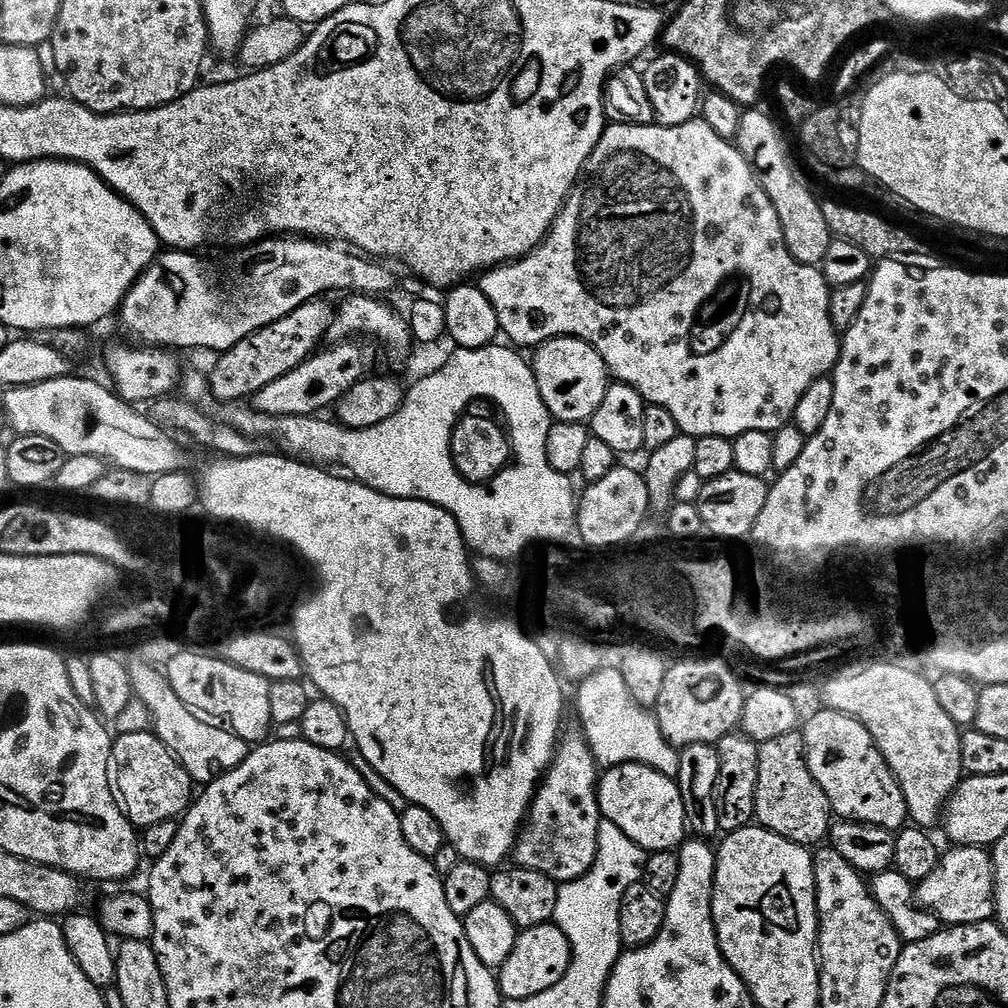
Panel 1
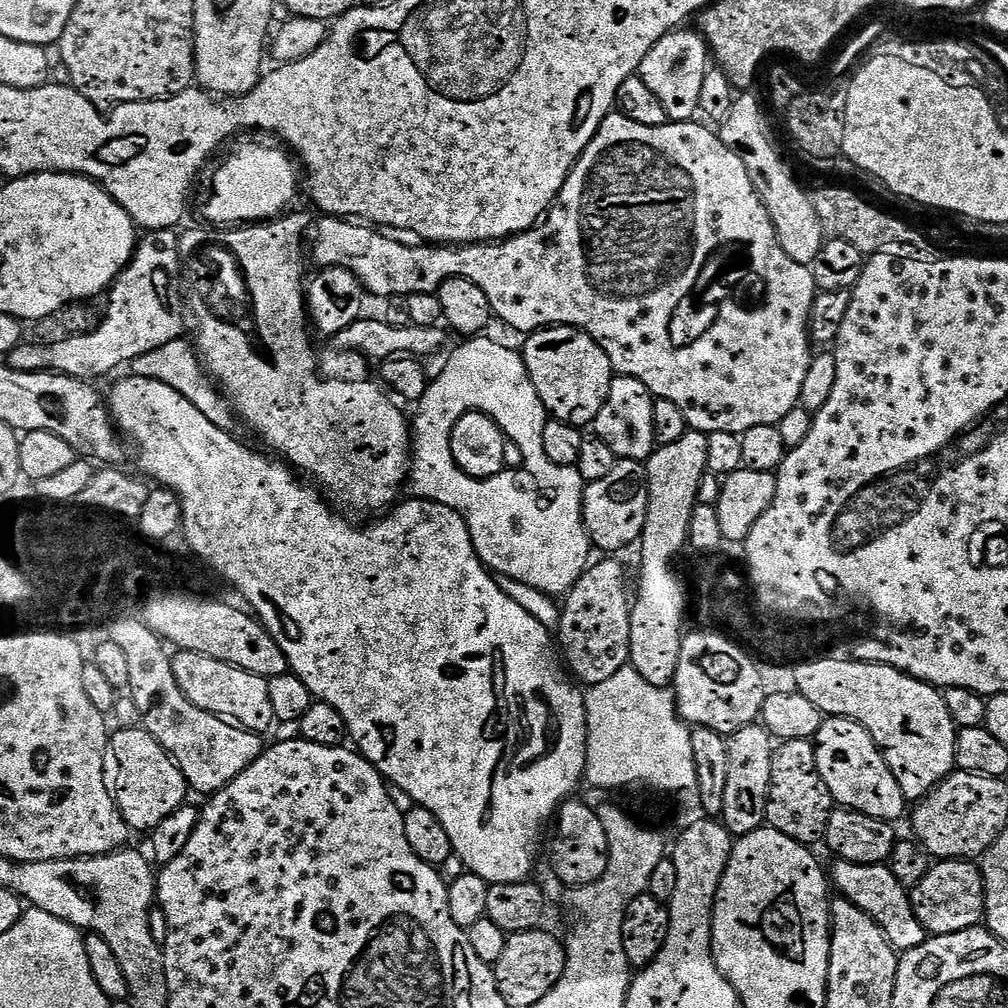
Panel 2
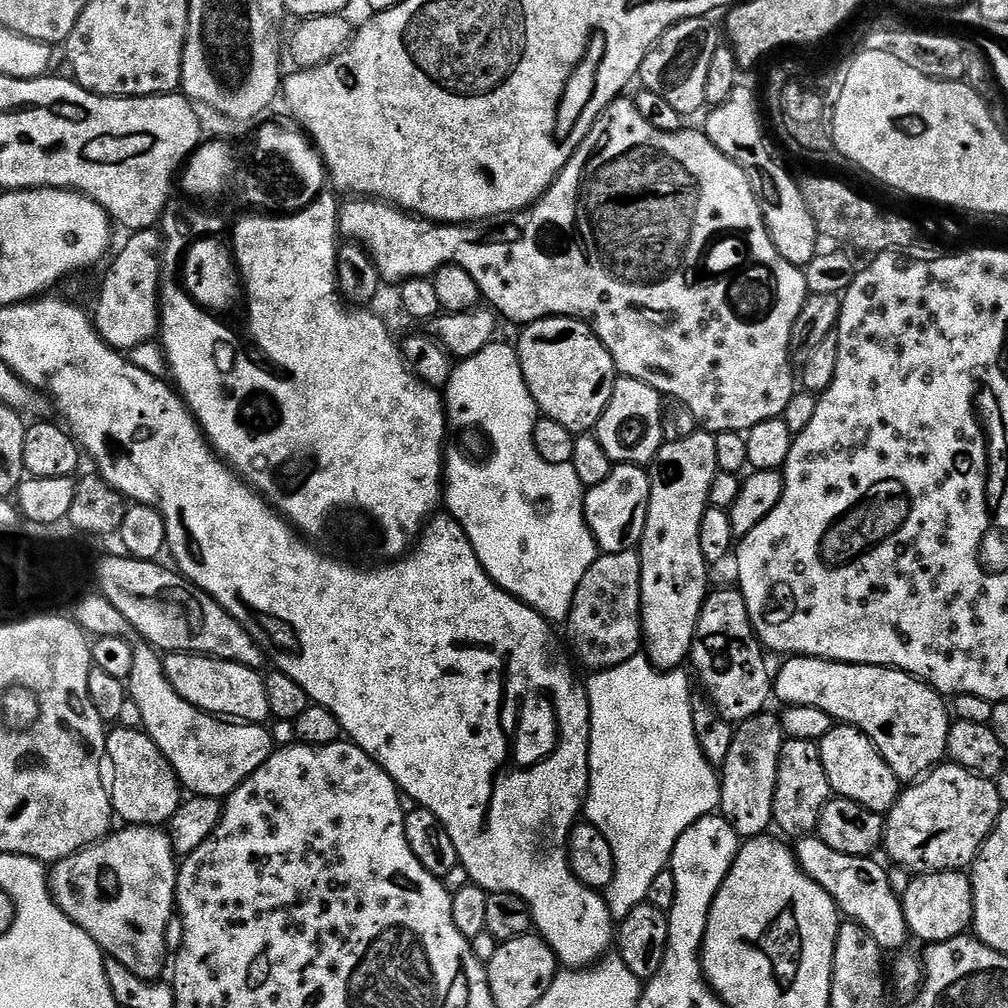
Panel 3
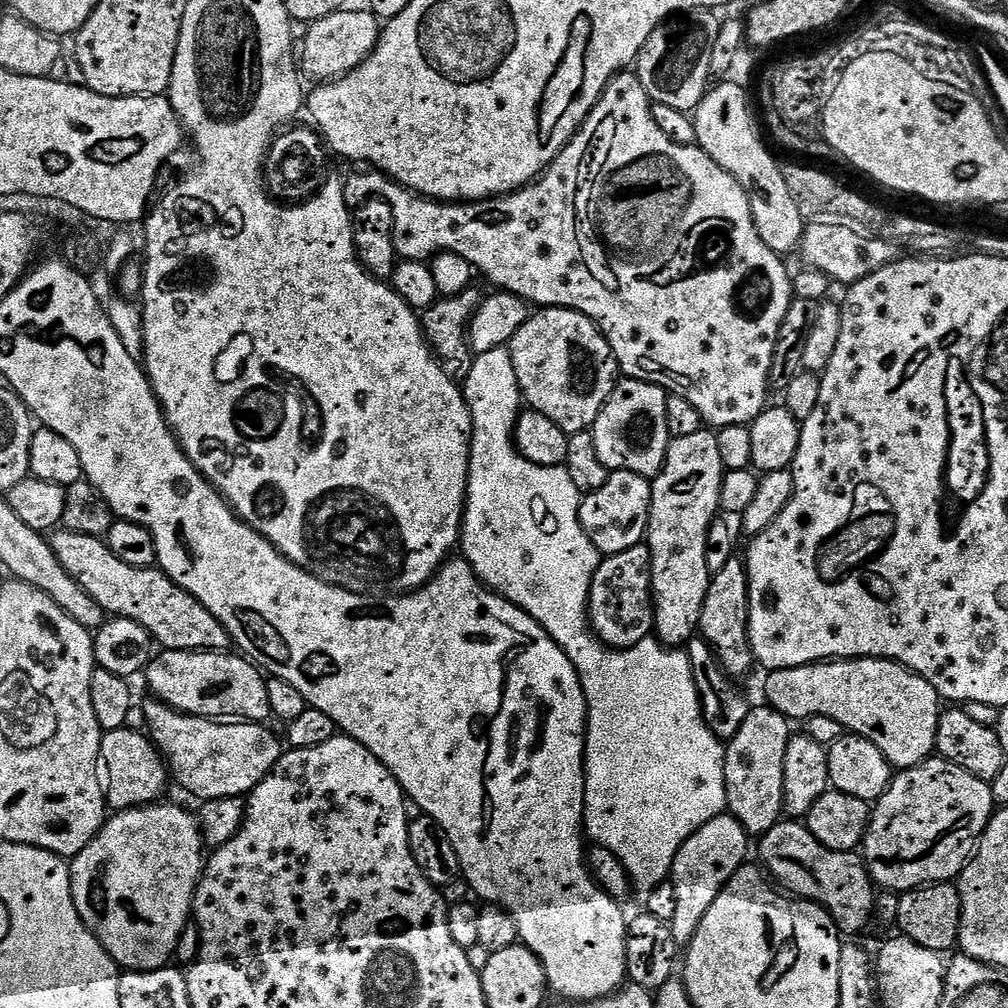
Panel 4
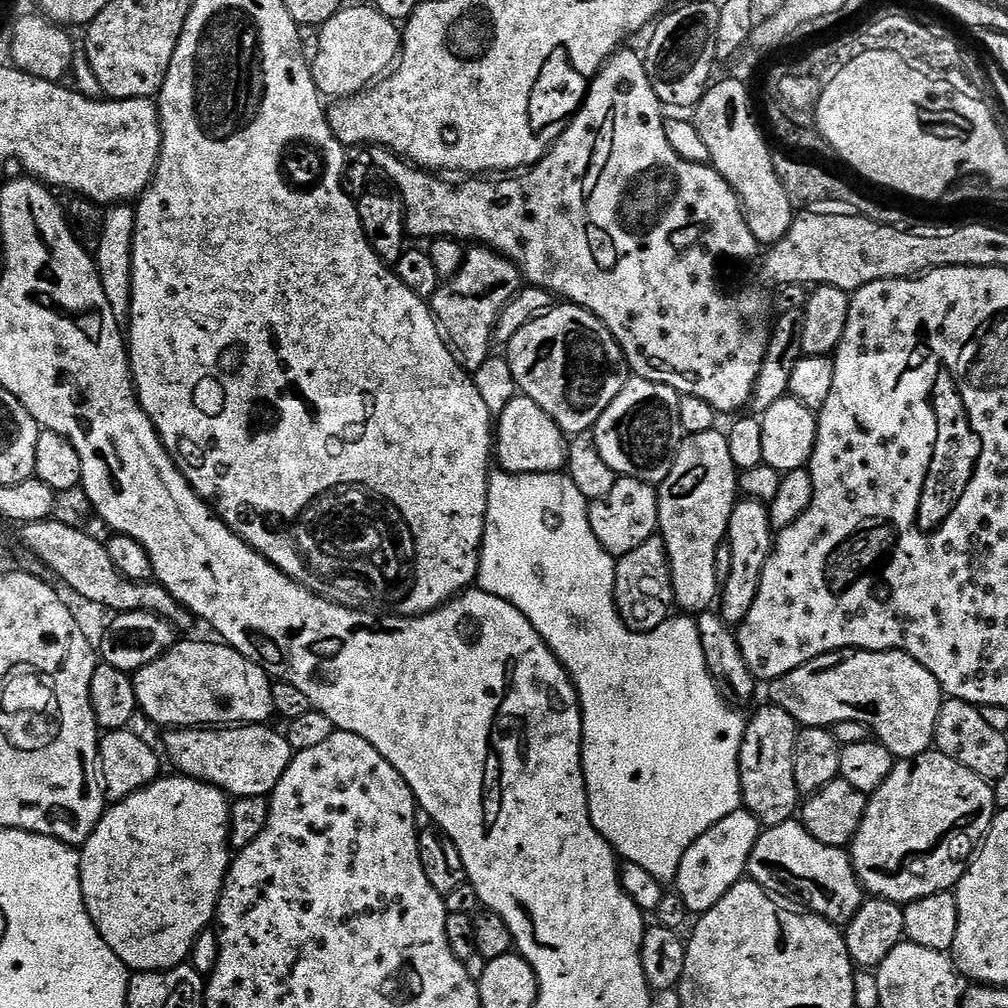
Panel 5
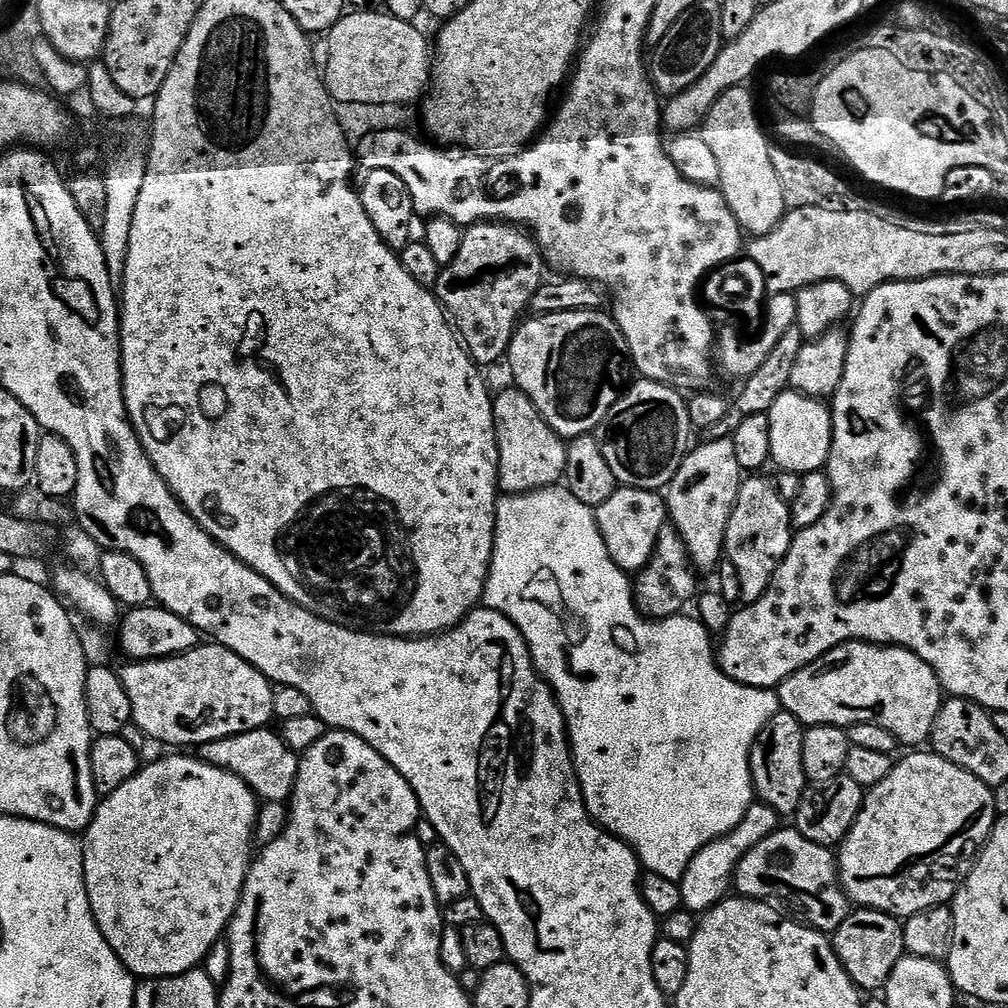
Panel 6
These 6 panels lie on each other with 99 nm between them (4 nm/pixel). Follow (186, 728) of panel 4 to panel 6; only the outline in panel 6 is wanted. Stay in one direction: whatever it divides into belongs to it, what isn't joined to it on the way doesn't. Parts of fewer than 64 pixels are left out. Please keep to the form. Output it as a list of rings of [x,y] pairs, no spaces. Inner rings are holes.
[[[271,727],[201,744],[198,756],[208,764],[225,768],[227,772],[242,778],[242,782],[250,785],[261,801],[288,802],[292,799],[292,791],[298,778],[300,756],[294,750],[290,750],[290,746],[286,746],[286,742],[280,737],[279,731]]]

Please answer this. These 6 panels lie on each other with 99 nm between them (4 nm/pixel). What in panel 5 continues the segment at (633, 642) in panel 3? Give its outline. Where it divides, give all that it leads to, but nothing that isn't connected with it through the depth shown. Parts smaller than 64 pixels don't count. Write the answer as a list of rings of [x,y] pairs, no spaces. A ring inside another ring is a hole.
[[[658,534],[646,538],[638,550],[630,550],[630,554],[616,560],[614,598],[622,622],[635,632],[649,632],[670,619],[668,604],[676,604],[676,595],[666,542]]]

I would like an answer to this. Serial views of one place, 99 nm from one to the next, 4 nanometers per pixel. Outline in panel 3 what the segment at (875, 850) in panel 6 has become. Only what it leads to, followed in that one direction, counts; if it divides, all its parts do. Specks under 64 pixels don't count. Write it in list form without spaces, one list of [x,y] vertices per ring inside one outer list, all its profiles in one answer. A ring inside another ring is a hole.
[[[951,762],[941,763],[939,766],[932,769],[927,776],[909,783],[907,787],[901,791],[900,796],[896,799],[896,805],[892,811],[887,813],[884,821],[884,843],[883,851],[888,851],[888,856],[900,868],[905,868],[906,871],[912,872],[908,874],[923,874],[925,872],[954,872],[964,870],[971,865],[976,856],[980,852],[980,847],[984,845],[984,839],[992,832],[993,826],[996,825],[996,819],[1000,817],[1000,809],[1002,801],[1000,799],[1000,791],[996,789],[996,780],[987,776],[976,776],[970,770],[966,770],[962,766]]]

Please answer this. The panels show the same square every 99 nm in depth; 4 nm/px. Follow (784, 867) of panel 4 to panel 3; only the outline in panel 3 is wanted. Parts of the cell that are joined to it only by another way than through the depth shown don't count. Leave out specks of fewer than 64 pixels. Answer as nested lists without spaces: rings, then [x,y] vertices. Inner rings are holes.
[[[816,834],[797,839],[794,851],[800,869],[811,880],[818,882],[818,886],[822,886],[830,898],[834,898],[837,908],[847,919],[849,916],[858,927],[864,928],[875,947],[881,950],[900,948],[910,940],[901,897],[892,889],[887,870],[876,858],[838,854],[838,850],[830,850],[830,846],[826,846],[826,842],[822,842]]]

